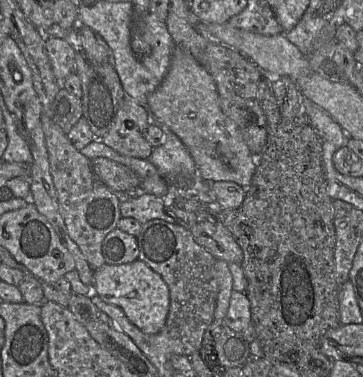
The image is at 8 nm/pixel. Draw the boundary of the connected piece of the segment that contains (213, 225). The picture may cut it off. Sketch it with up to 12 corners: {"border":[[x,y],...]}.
{"border":[[199,220],[190,230],[216,259],[241,264],[243,251],[222,223]]}

